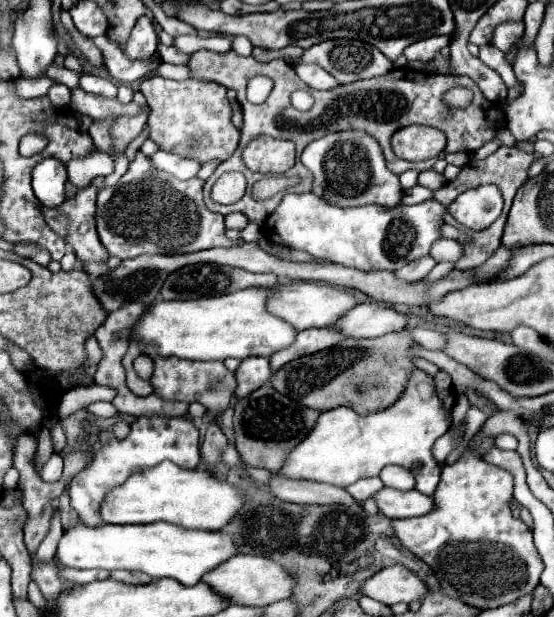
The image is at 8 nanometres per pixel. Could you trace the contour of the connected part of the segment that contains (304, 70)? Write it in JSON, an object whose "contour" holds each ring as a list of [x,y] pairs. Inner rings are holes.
{"contour":[[[297,64],[295,66],[297,76],[309,86],[309,88],[317,88],[317,90],[333,90],[337,86],[341,86],[329,72],[325,72],[323,68],[315,66],[315,64]]]}

